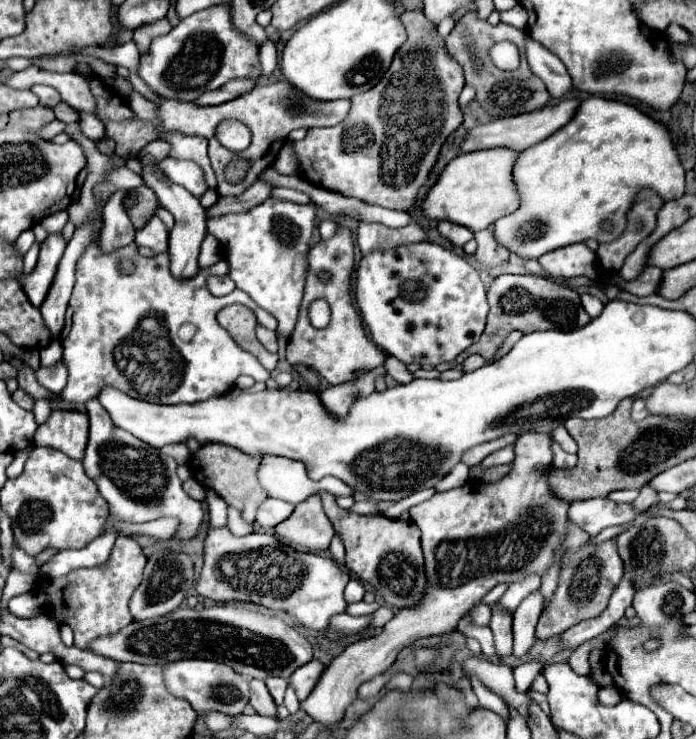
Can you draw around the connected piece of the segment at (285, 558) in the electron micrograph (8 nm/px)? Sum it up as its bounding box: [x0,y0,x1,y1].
[197,529,349,629]

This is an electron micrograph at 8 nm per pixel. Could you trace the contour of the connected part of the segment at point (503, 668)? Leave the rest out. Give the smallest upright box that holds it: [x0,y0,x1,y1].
[463,657,529,719]

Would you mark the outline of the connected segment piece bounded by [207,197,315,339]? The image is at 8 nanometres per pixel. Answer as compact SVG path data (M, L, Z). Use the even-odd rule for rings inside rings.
M269 197L261 205L245 213L229 213L207 221L207 231L215 235L225 251L229 263L229 277L237 289L249 293L249 297L277 319L277 335L289 339L299 315L303 299L303 287L307 277L307 253L315 229L315 205L299 205Z

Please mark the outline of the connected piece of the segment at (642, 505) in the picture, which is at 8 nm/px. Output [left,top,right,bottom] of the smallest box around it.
[633,485,659,509]

